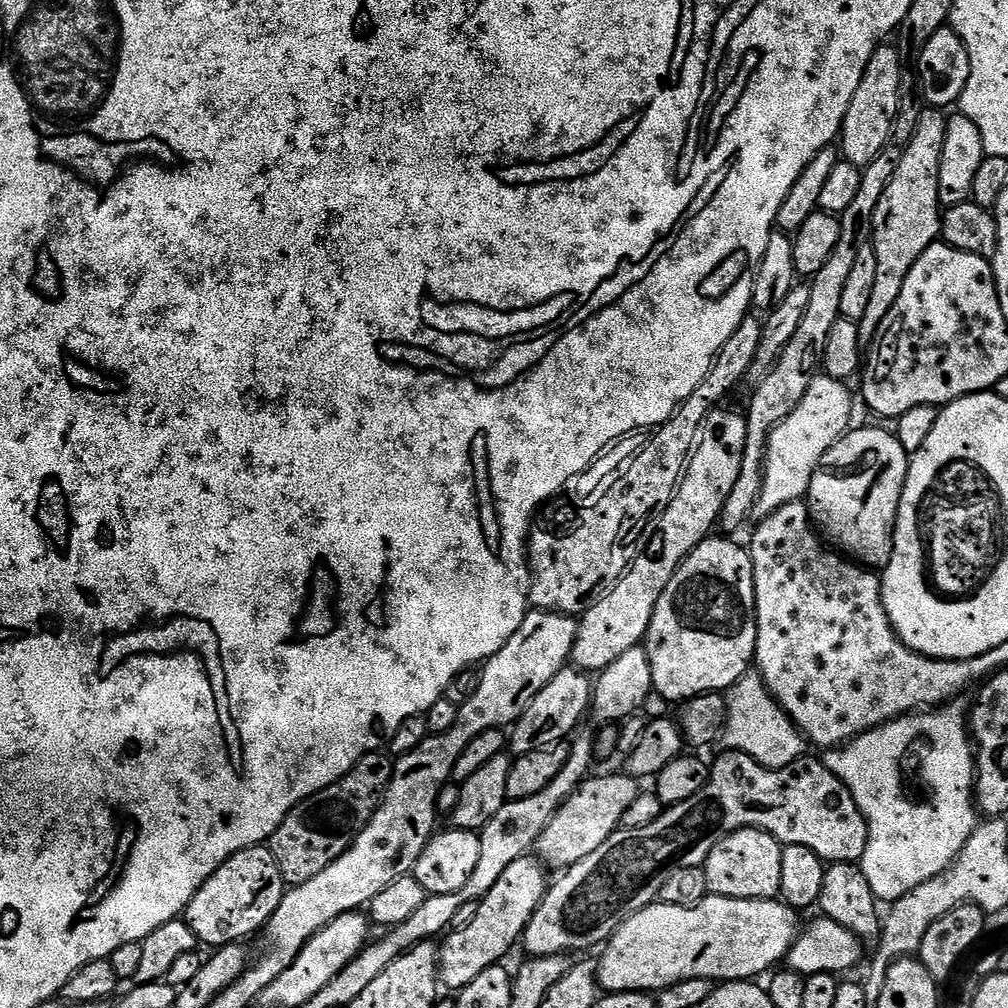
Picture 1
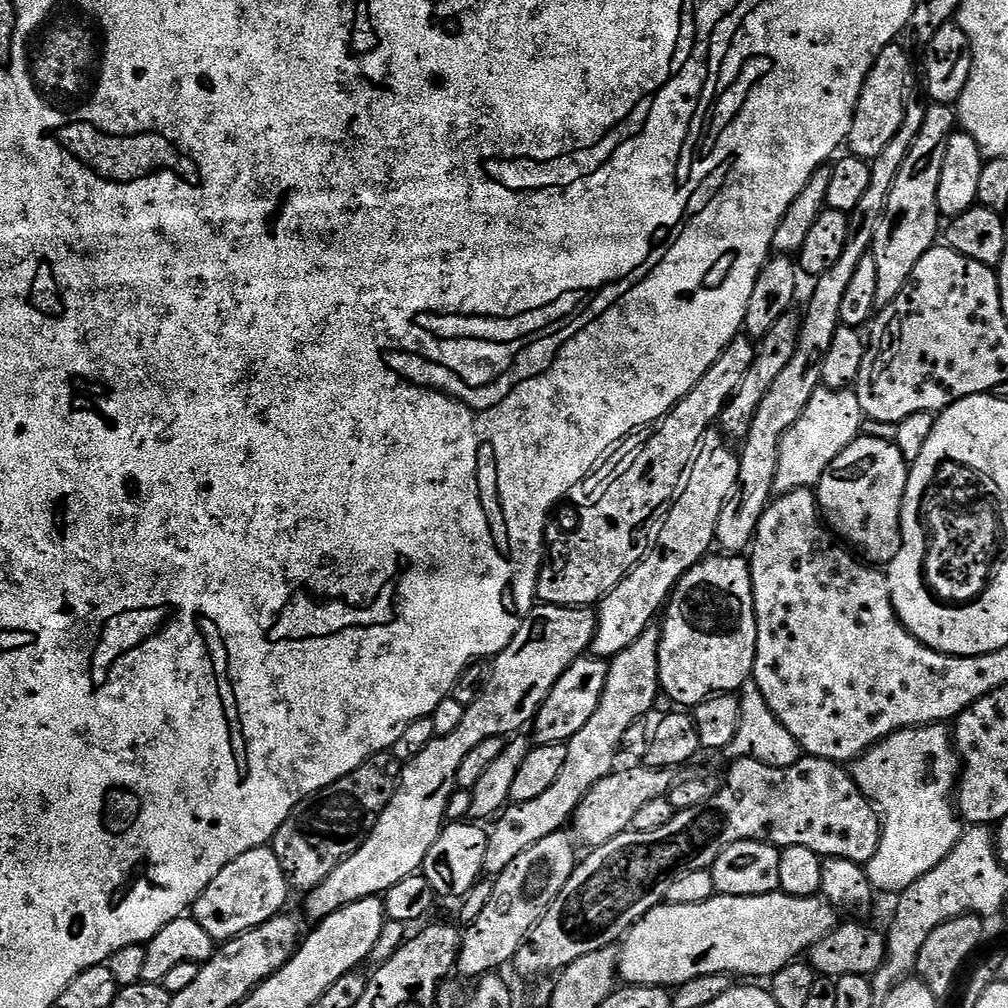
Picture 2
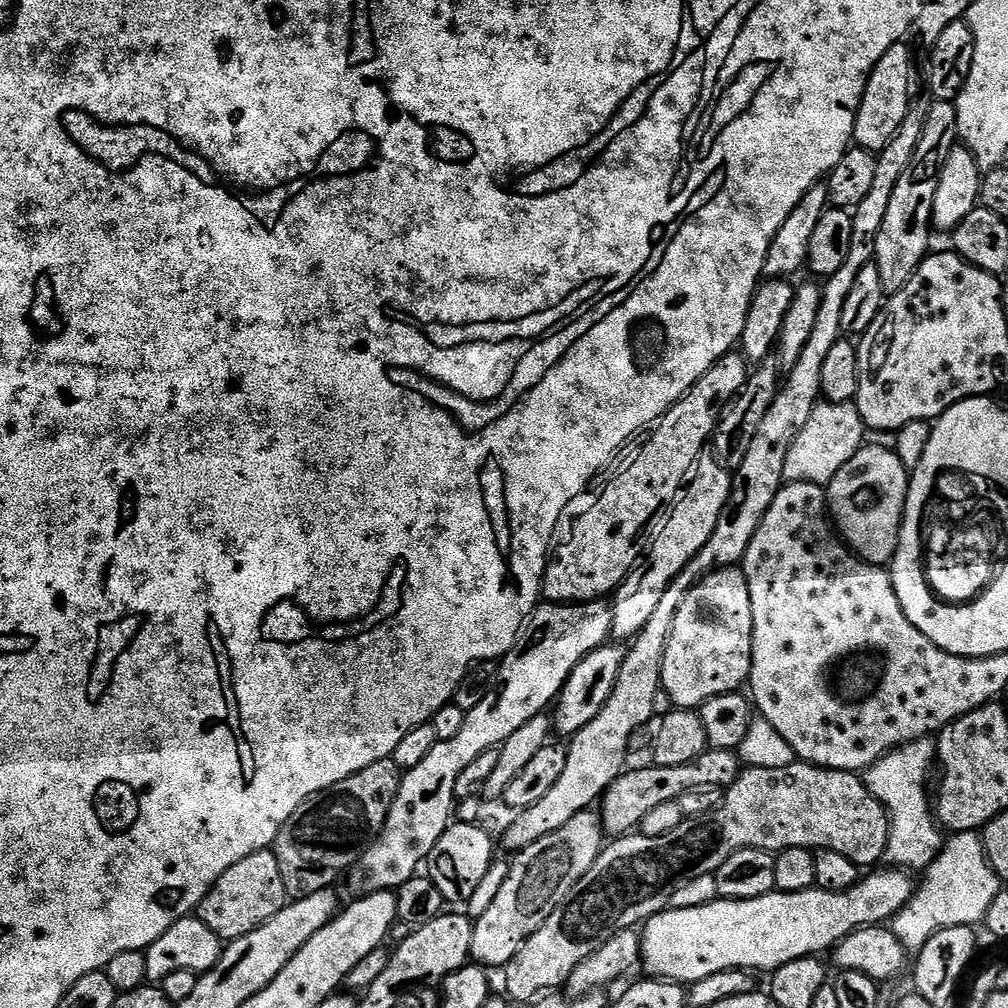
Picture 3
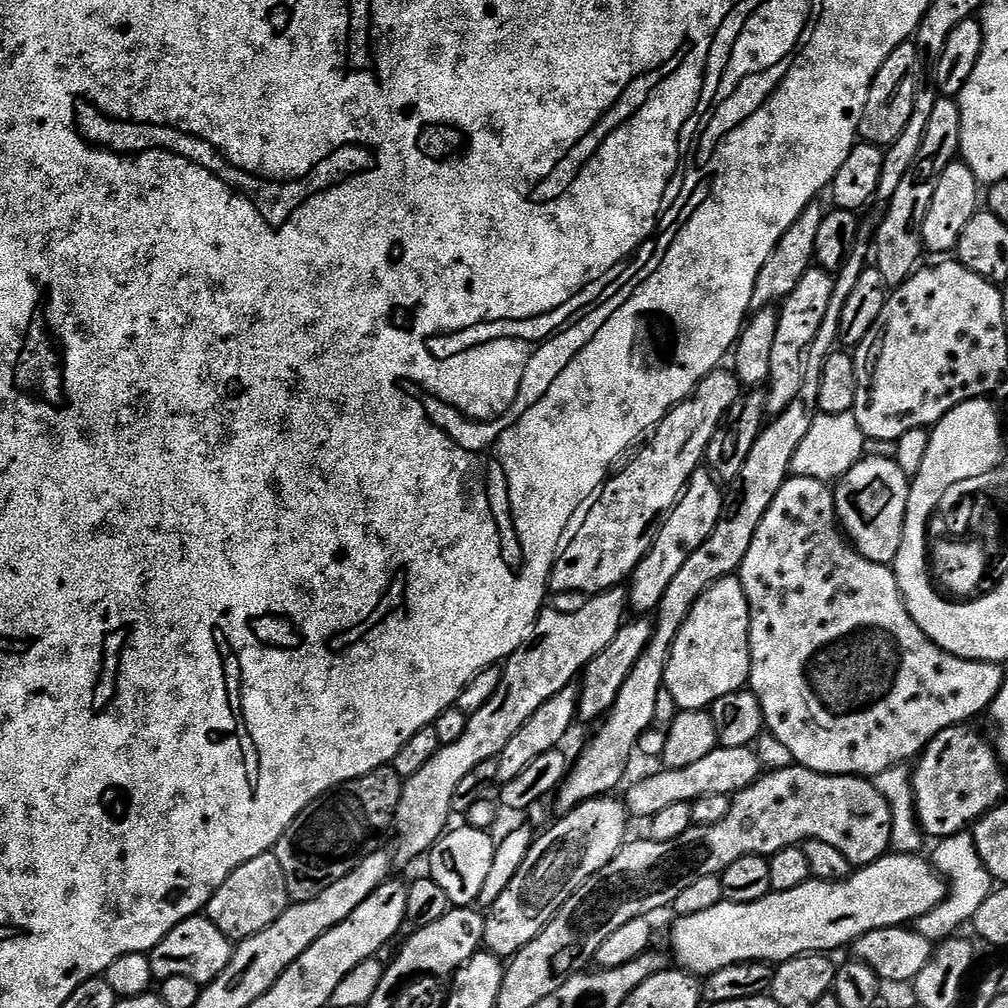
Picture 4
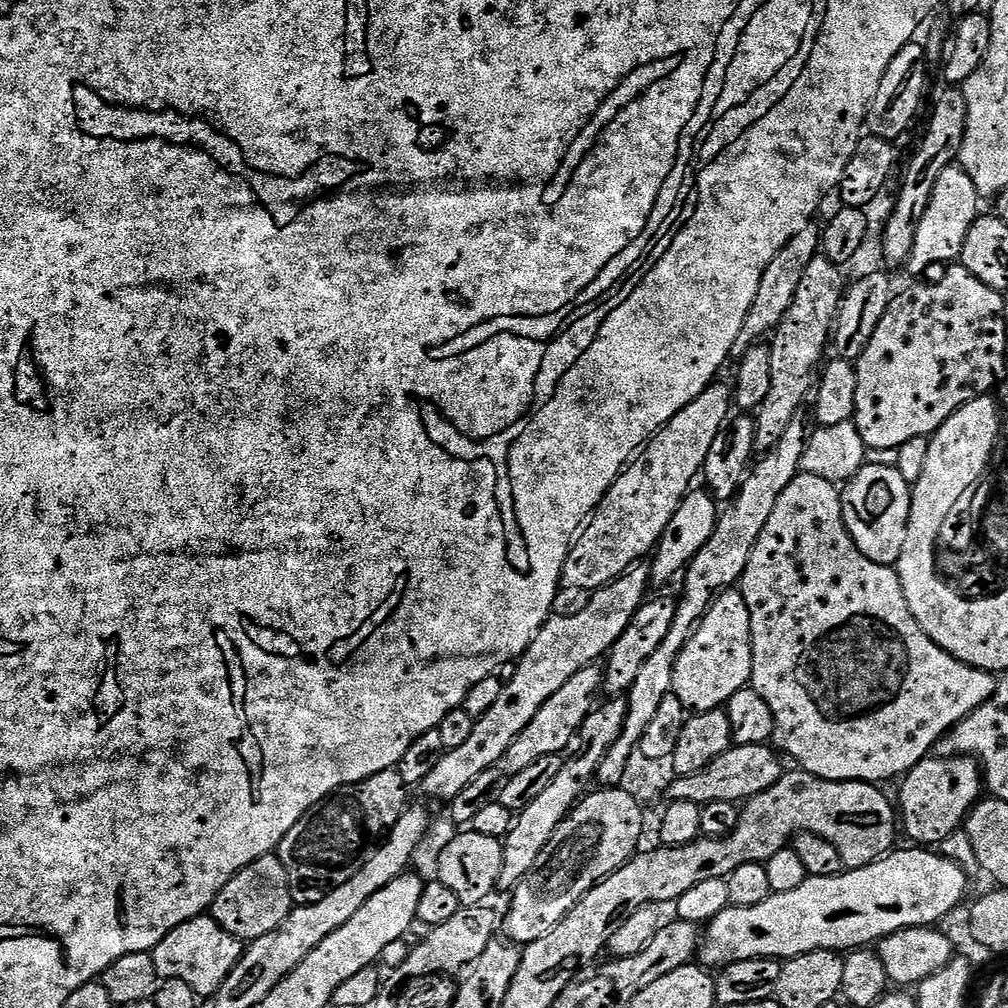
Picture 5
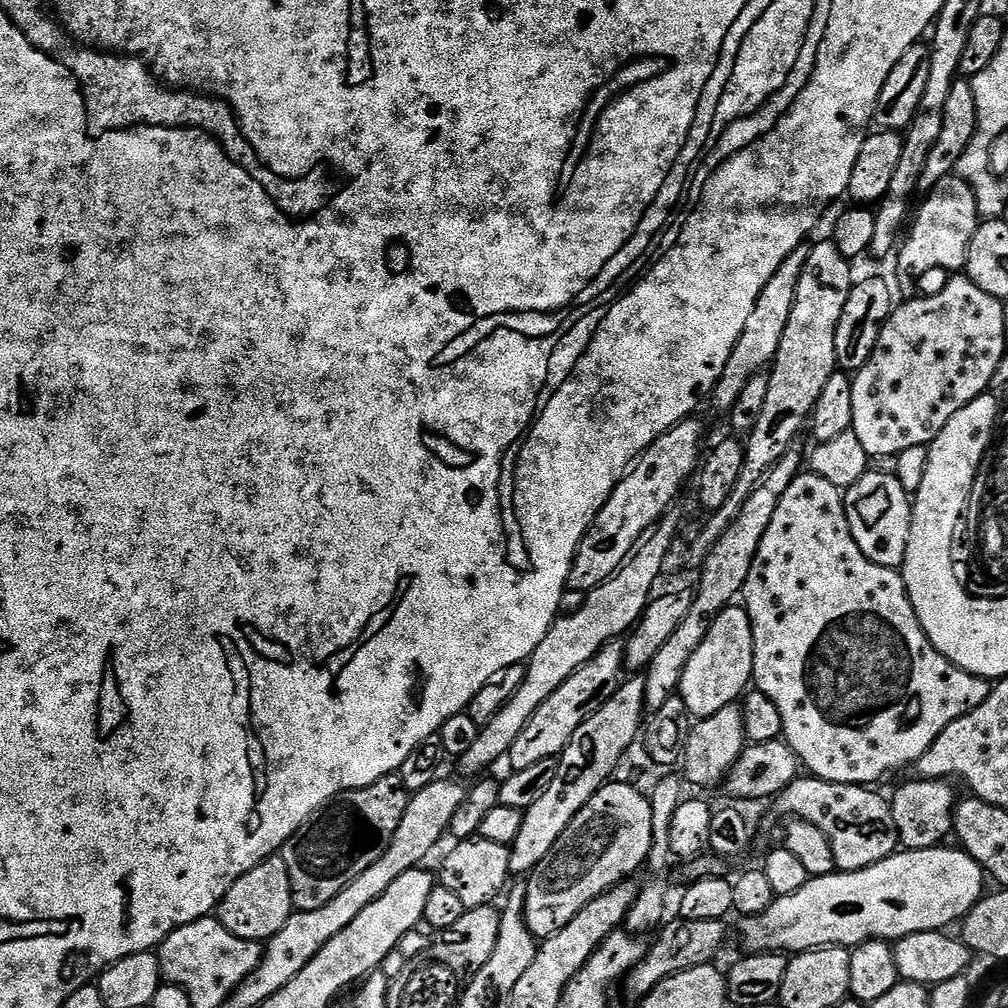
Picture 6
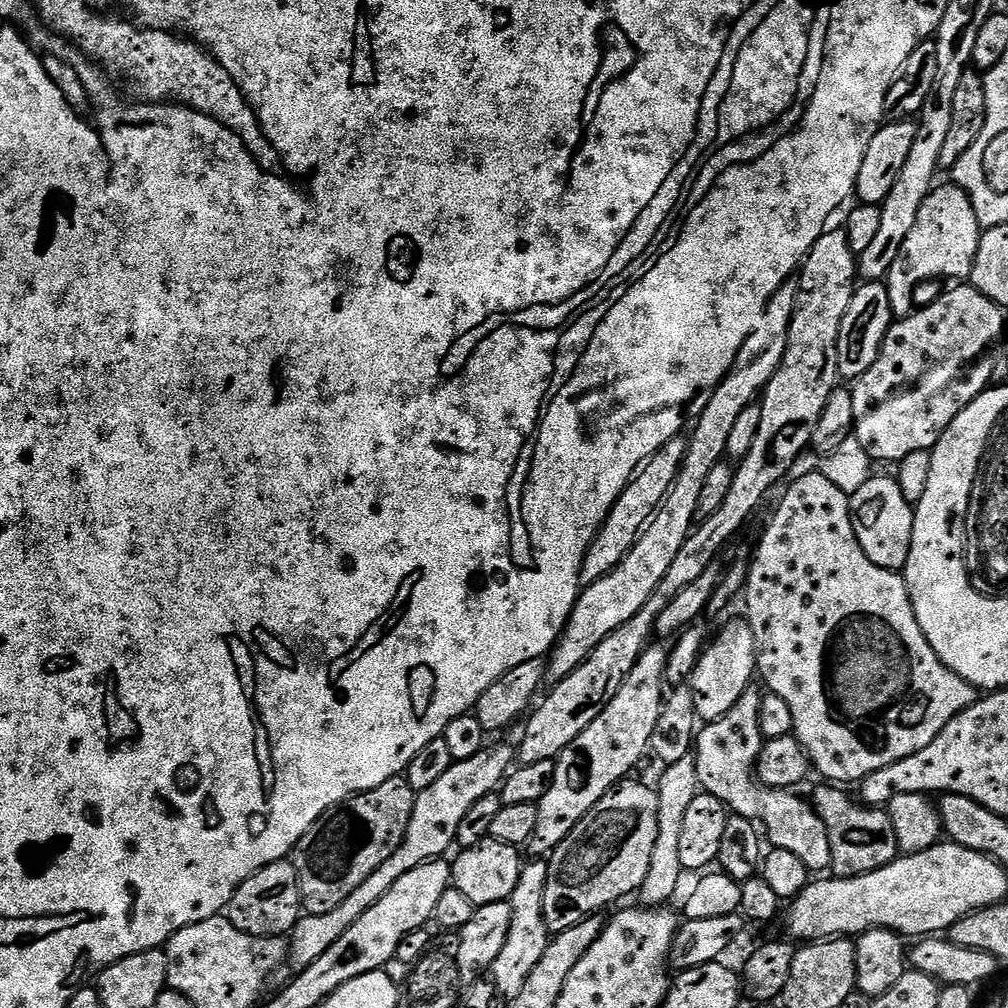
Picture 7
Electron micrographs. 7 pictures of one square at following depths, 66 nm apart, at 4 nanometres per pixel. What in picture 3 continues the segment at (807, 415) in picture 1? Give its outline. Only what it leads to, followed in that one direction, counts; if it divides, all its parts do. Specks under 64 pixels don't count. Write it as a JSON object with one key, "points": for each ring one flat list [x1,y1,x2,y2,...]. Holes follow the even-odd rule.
{"points":[[855,403,817,404,814,414,810,414,810,422,806,422,806,426,792,443,790,454,786,456,785,481,790,484,806,482,827,486,836,477,838,470,842,470,842,466,846,466,846,462,850,462,850,458,858,454,865,443,864,435,866,429]]}

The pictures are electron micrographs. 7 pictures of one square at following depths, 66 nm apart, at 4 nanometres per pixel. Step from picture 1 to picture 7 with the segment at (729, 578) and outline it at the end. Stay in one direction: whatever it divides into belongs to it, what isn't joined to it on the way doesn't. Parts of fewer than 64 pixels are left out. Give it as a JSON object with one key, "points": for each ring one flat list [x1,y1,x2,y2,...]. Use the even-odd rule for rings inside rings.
{"points":[[747,619,730,621,717,634,716,641,713,644,711,641,701,652,700,660,692,672,690,685,697,717,704,722,722,718,722,714,726,714,734,706,734,702,742,698,757,672,754,630,748,625]]}

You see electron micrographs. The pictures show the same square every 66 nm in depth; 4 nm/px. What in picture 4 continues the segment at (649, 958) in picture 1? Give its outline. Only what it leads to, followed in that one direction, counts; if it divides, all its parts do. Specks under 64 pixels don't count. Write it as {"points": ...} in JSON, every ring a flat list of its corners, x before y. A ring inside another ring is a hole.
{"points":[[896,852,886,854,881,860,853,871,847,880,807,880,802,886,794,886,789,892,769,892,760,900,749,904,722,902,702,910,702,914,679,917,672,928,674,952,681,969,701,978,722,970,731,964,753,962,783,962,805,954,832,954,835,948,855,945,862,934,870,930,898,928,911,925,921,916,930,914,948,897,948,886,943,876,936,871,931,859,920,854]]}

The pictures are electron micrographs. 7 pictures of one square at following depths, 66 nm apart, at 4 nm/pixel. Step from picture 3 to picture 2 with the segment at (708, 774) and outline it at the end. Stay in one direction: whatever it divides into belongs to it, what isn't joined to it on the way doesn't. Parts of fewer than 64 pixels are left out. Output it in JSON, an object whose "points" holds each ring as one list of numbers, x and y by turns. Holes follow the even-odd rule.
{"points":[[624,768,612,771,602,782,598,782,586,794,586,798,576,808,574,825,576,824,575,835,580,835,579,843,588,844,589,849,602,846,610,842,618,834,629,831,638,815,638,810,646,806,648,802,659,796,667,796,668,791,674,787,673,769,650,768]]}

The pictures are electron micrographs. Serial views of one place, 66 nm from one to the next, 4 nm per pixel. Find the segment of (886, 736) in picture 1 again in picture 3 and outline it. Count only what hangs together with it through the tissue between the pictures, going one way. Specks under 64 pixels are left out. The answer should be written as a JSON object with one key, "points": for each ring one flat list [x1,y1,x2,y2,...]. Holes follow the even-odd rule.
{"points":[[925,738,904,744,894,752,888,752,863,773,864,785,888,812,890,827,884,860,892,863,889,865,893,869,927,870,944,848,946,836,934,815,934,804,930,799,930,784,928,788,928,775,931,772,933,775,937,764,935,743]]}

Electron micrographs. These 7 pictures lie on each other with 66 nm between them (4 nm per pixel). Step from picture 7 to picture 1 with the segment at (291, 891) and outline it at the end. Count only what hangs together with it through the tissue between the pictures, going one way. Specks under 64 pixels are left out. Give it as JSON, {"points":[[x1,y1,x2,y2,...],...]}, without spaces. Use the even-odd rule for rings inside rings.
{"points":[[271,847,247,848,234,854,225,864,218,866,210,878,206,878,194,898,190,898,182,916,201,945,212,944,213,949,223,948,226,944,247,941,247,936,255,932,257,935,274,910,278,910,285,891,282,870,278,870,278,861]]}

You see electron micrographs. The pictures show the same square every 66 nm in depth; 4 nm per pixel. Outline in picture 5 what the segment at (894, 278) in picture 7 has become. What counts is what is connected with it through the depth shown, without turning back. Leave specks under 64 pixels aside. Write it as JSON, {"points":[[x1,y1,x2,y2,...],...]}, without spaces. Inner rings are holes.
{"points":[[959,166,942,170,938,182,934,182,930,206,926,206,922,222,918,222,918,234,914,240,912,258,906,265,907,271,924,272,931,264,947,265,949,262,959,261,960,251,966,242,966,234,970,234,970,226,981,211,980,203,981,194,974,186,970,174,966,174]]}

